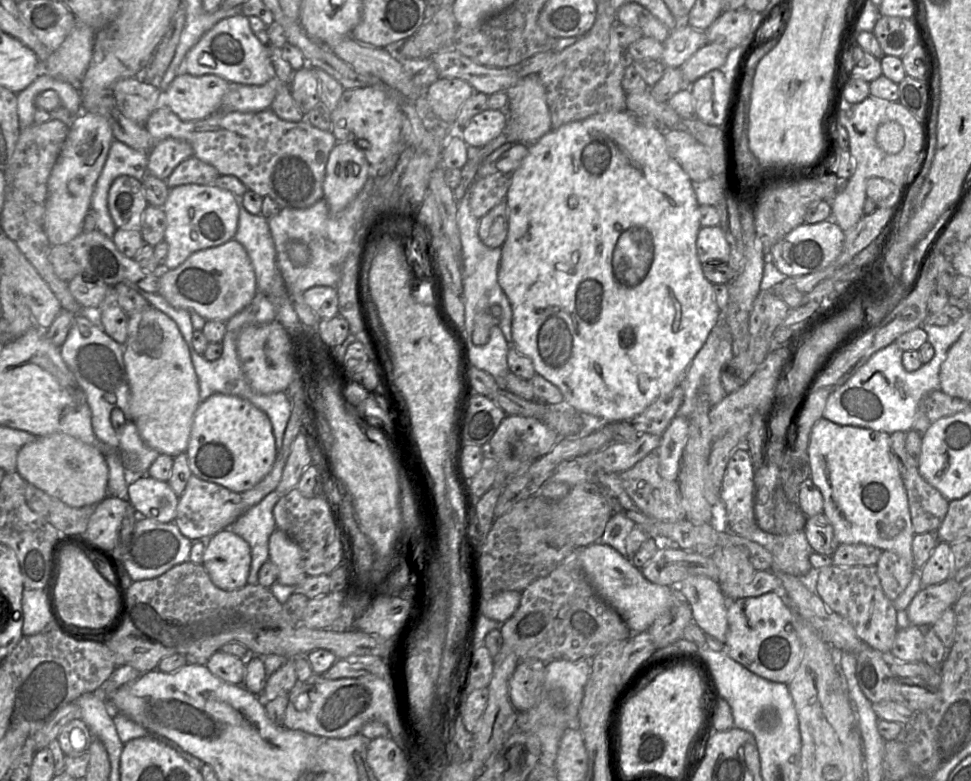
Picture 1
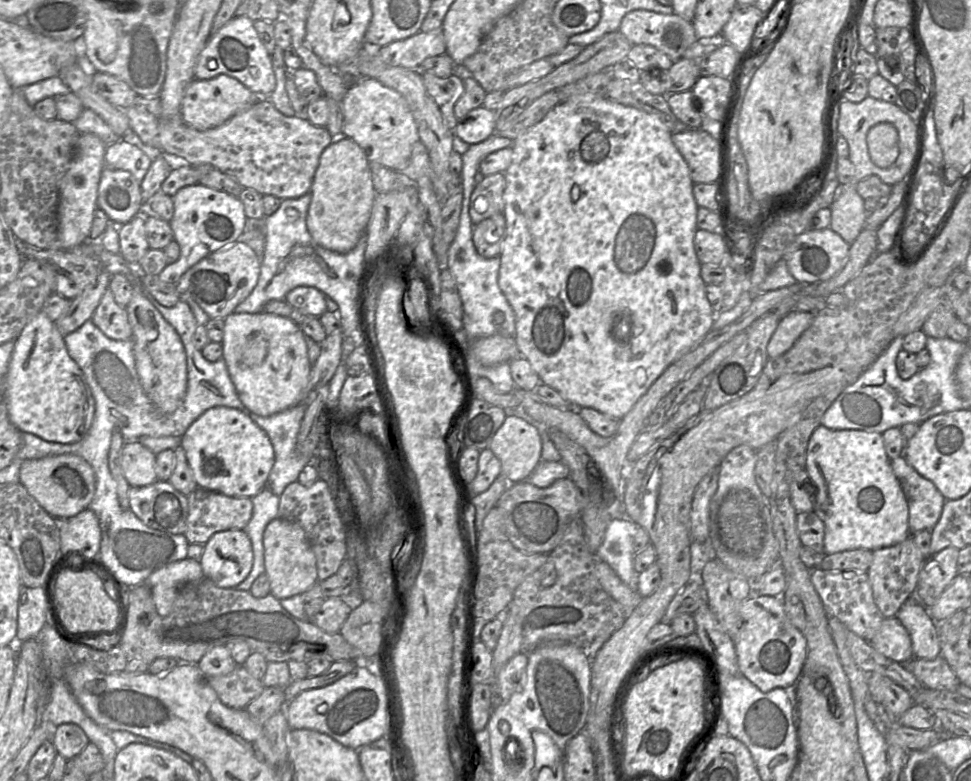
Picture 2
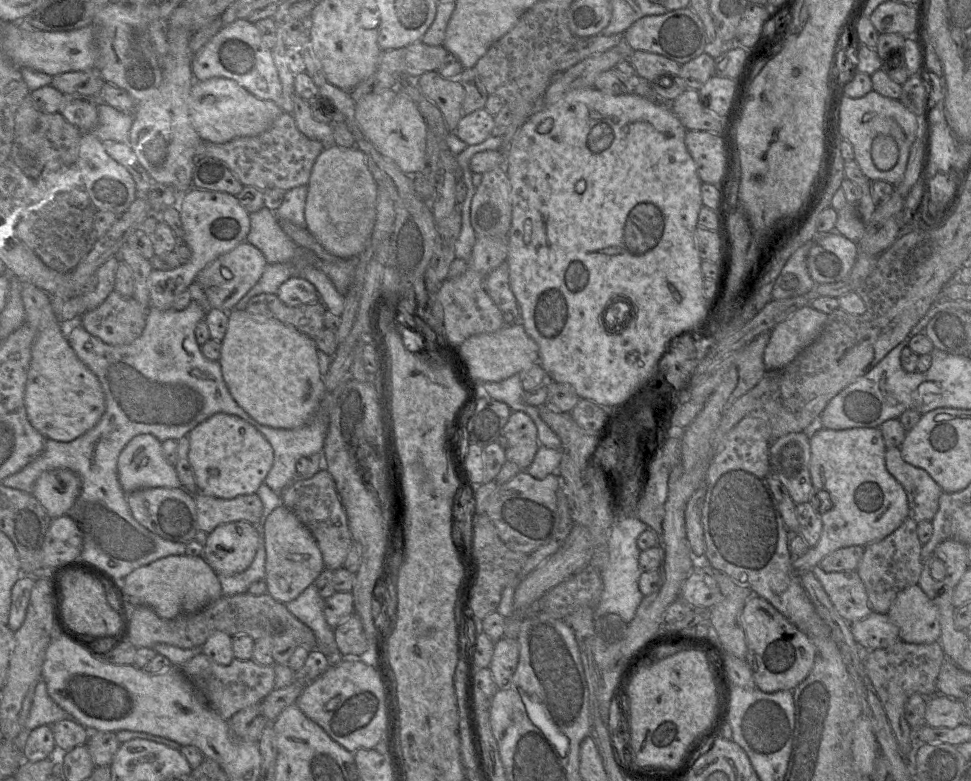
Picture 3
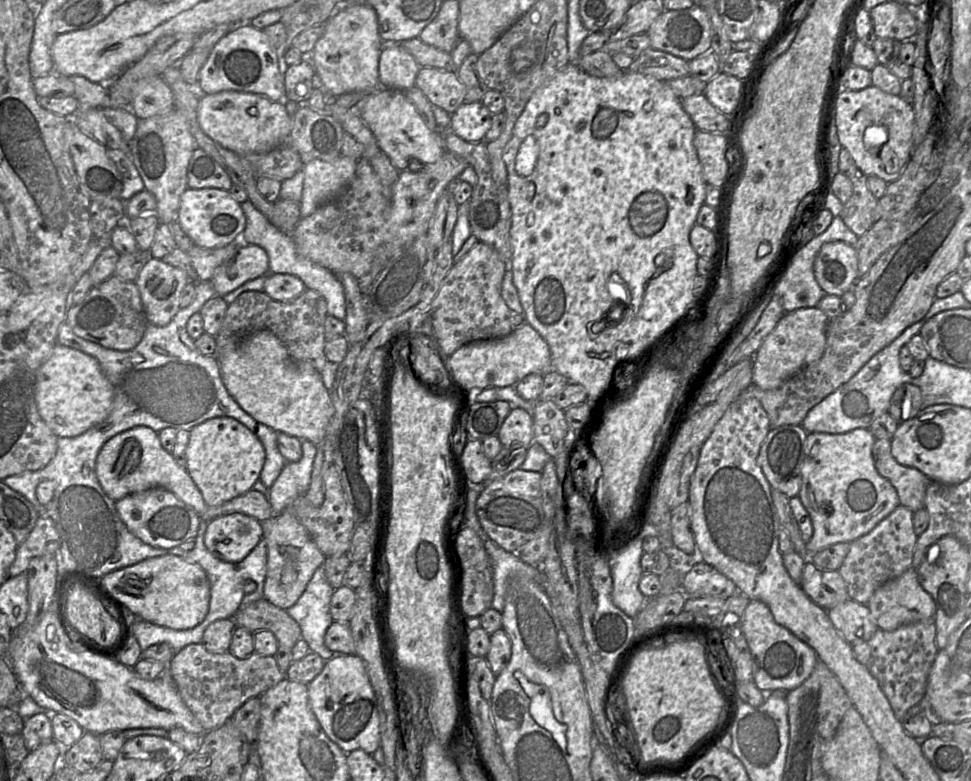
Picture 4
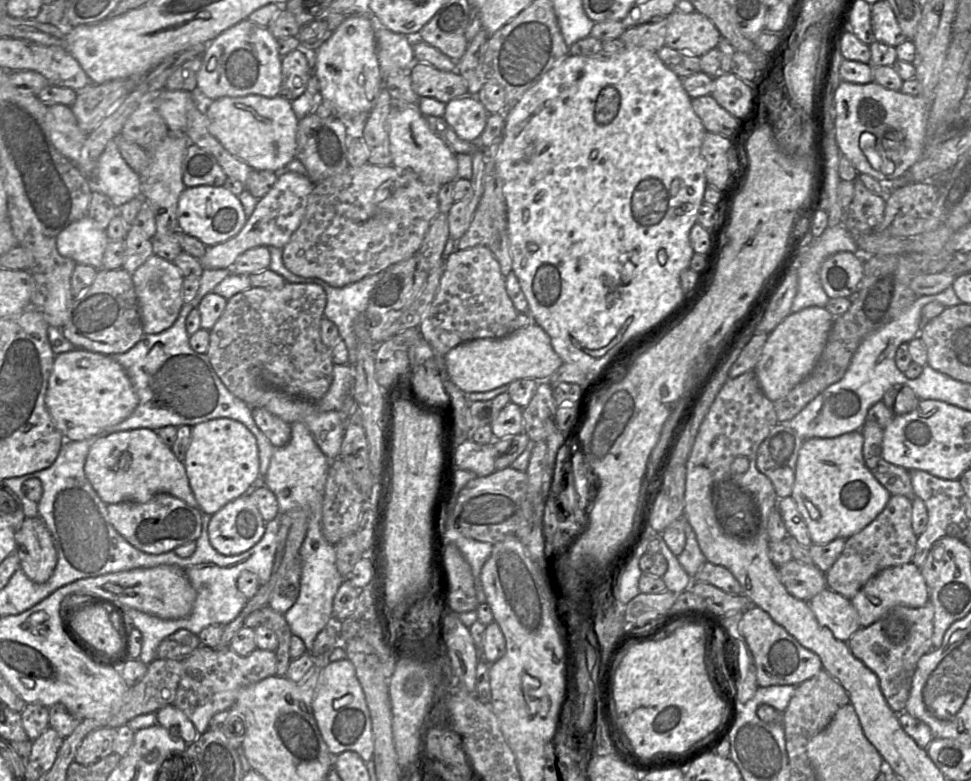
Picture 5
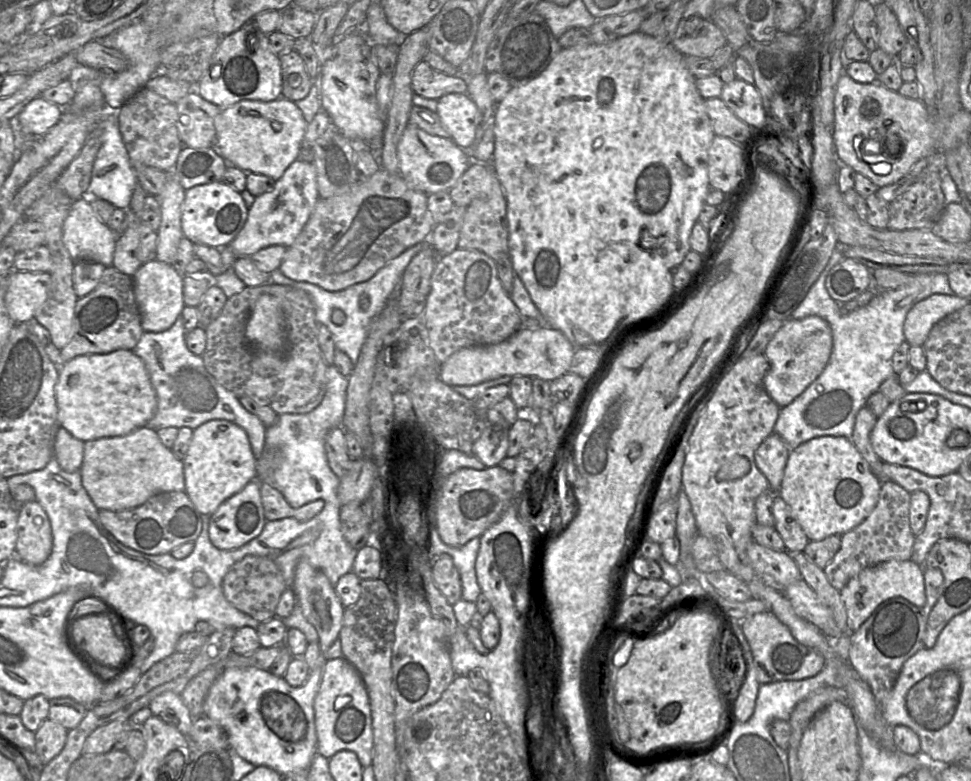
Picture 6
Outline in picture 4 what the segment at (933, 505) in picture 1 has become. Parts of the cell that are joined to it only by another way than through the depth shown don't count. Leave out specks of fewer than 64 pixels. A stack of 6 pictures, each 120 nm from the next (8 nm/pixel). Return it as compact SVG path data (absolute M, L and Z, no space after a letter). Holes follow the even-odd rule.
M876 439L873 444L872 455L878 473L889 480L895 488L899 504L913 512L923 508L925 491L931 480L918 469L899 464L891 454L891 440Z

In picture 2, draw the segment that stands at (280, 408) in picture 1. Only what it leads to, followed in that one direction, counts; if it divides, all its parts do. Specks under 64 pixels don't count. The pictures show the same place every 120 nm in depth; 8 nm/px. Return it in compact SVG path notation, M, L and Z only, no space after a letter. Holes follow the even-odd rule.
M224 397L220 398L221 402L226 403L228 407L238 409L247 414L268 435L274 449L274 465L268 475L266 487L274 494L280 496L290 483L297 481L301 470L310 462L310 459L302 459L296 451L297 436L307 405L296 403L281 412L262 417L250 412L240 401L239 397L234 398L234 400Z

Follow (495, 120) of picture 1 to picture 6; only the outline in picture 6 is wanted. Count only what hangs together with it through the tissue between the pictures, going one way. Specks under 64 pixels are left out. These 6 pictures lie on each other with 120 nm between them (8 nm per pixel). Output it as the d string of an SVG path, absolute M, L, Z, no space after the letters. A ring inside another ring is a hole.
M467 93L446 94L437 102L436 113L451 139L471 153L479 123L477 105Z

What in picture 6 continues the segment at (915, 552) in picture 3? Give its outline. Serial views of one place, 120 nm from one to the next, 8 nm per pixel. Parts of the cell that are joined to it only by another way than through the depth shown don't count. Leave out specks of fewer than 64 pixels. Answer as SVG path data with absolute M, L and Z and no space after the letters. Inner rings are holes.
M891 480L881 482L875 507L859 525L841 535L839 550L823 569L829 583L838 591L867 567L911 557L915 536L909 525L910 493Z

